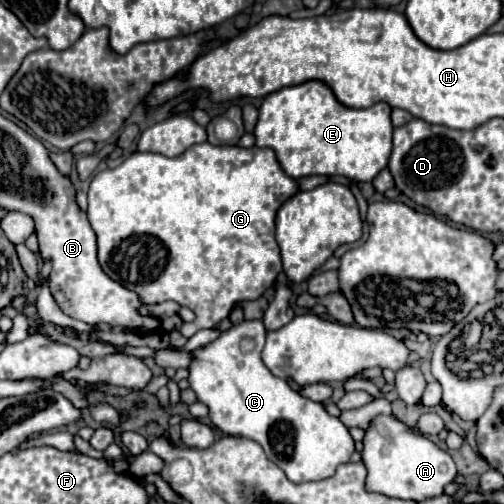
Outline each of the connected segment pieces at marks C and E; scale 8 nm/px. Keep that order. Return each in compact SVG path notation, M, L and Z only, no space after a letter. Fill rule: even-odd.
M242 321L240 325L224 331L216 341L210 345L194 351L194 361L190 365L188 383L194 389L198 401L208 405L212 423L224 435L240 435L254 439L262 445L266 457L274 461L290 481L306 483L306 481L322 481L336 473L336 467L350 461L354 453L354 439L350 437L348 429L340 423L338 417L332 417L324 411L322 403L314 403L294 391L284 379L274 377L270 369L262 363L262 349L264 349L266 329L262 321ZM252 341L254 347L250 351L242 351L242 343Z
M320 81L284 87L270 93L254 127L258 147L274 149L282 169L294 177L342 175L352 181L372 181L386 165L392 151L390 105L376 103L368 109L348 109Z

